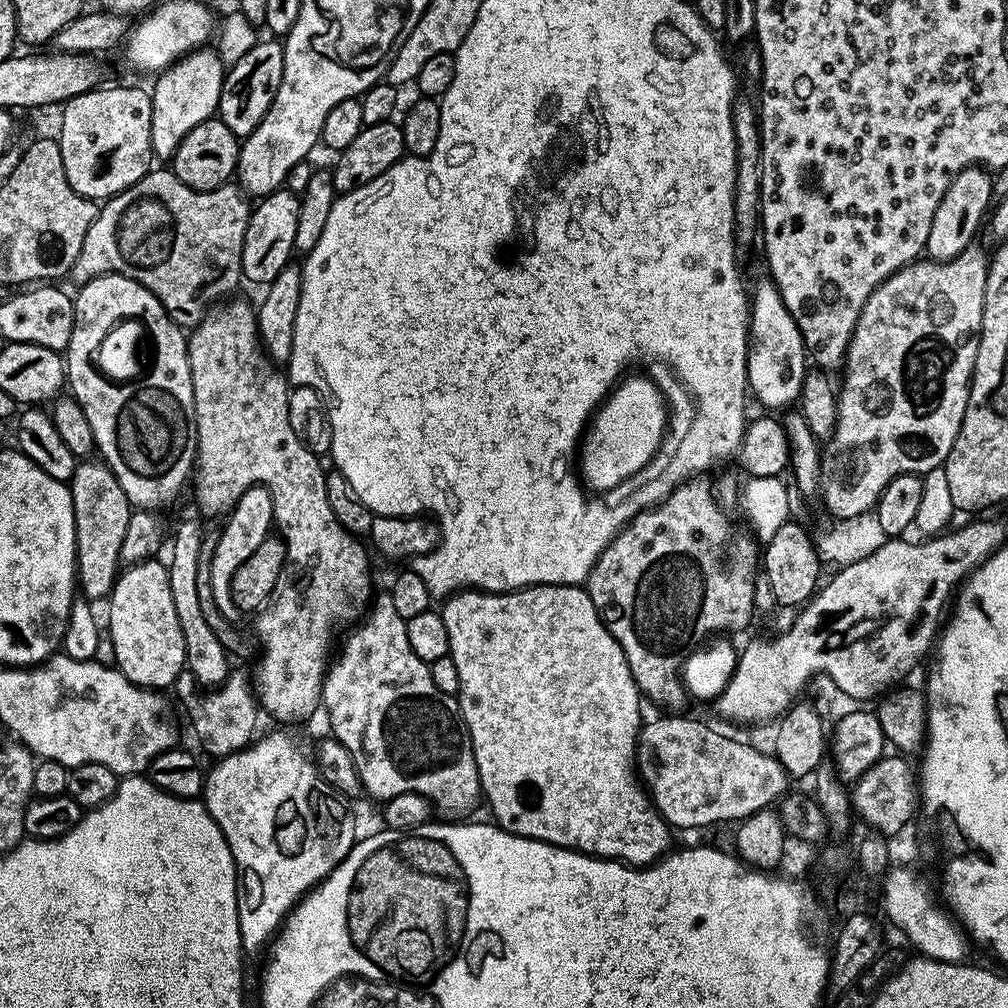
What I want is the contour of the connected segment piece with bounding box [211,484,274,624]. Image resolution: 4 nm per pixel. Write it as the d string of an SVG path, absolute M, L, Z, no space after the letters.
M255 484L254 487L248 487L240 496L238 502L227 513L224 522L226 522L211 555L211 582L213 597L216 608L230 622L239 623L242 613L232 602L230 596L230 582L234 572L240 567L242 562L250 558L254 550L270 535L270 529L273 527L273 499L270 498L268 488L261 484Z

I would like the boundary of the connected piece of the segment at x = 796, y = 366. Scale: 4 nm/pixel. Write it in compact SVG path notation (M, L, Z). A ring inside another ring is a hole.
M763 278L750 292L750 339L748 341L748 387L753 397L757 396L768 408L787 409L795 405L800 398L804 373L809 371L810 360L806 355L804 339L790 314L786 310L786 302L782 302L782 294L771 279Z

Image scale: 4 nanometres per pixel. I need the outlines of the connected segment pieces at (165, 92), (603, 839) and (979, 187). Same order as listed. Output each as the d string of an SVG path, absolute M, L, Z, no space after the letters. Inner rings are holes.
M205 46L196 49L195 52L189 52L187 56L165 68L163 72L155 77L156 85L151 85L152 93L152 121L150 122L150 138L152 139L153 157L170 158L178 150L182 138L194 130L202 122L213 119L217 115L220 106L220 95L224 85L226 75L226 65L221 62L220 55L211 47Z
M538 584L514 592L482 592L460 590L449 595L442 607L446 622L446 634L450 634L450 655L458 666L460 712L470 734L474 750L474 762L478 766L478 778L483 799L492 807L491 819L507 832L516 836L529 836L559 848L569 848L587 856L600 856L603 860L620 860L623 864L647 866L655 864L673 847L670 826L652 804L636 767L636 742L640 739L640 700L642 693L637 688L622 654L622 646L606 630L594 602L583 587L570 584Z
M983 167L967 168L959 172L954 182L950 182L942 202L938 202L938 210L934 210L934 222L930 222L927 255L934 260L952 260L960 256L962 250L973 247L975 240L972 239L975 238L980 223L983 220L985 223L993 200L994 180Z

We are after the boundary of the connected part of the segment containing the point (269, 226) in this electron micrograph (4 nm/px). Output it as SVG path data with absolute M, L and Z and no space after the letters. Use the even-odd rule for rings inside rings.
M287 190L271 192L263 197L260 204L251 209L246 226L246 238L242 242L242 262L240 271L245 281L267 286L283 268L289 267L291 256L296 252L294 233L298 231L298 210L300 198L297 193Z

